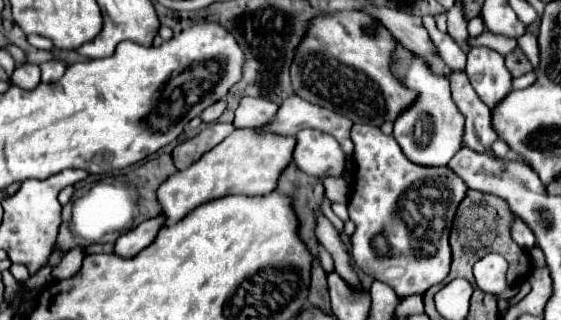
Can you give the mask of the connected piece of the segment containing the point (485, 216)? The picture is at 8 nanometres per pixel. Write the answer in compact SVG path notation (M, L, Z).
M468 190L466 198L460 202L460 206L456 210L454 224L450 230L452 270L448 274L448 280L466 278L474 284L472 266L490 252L498 252L508 260L508 272L506 272L508 282L524 280L530 274L530 258L524 250L520 250L520 246L516 246L516 242L512 242L512 238L508 234L508 224L512 224L512 212L502 198L498 198L494 194L482 194L476 190Z

